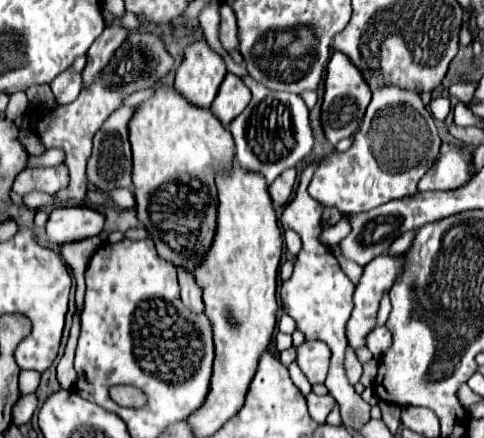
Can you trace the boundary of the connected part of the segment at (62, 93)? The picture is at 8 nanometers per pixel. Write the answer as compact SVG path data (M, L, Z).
M68 69L62 75L58 75L50 83L50 87L52 87L52 93L54 93L58 105L66 105L78 97L80 87L82 87L82 77L80 77L80 73L72 73L72 69Z

